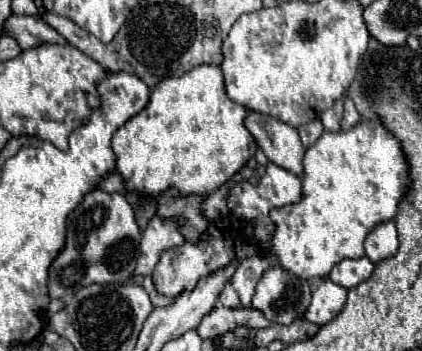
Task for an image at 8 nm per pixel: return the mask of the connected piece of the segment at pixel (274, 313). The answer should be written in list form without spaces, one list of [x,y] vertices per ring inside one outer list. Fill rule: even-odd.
[[[274,265],[260,279],[252,307],[262,309],[272,323],[290,325],[290,321],[304,317],[304,311],[310,303],[310,285],[304,279],[298,279],[286,273],[282,267]]]

